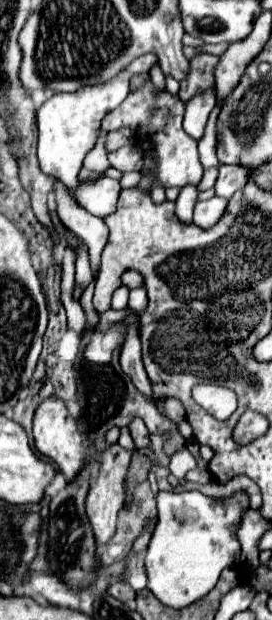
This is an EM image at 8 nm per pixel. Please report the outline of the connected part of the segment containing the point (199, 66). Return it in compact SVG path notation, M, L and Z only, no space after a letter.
M199 55L195 59L191 59L191 73L187 77L187 81L181 81L181 91L179 91L179 99L181 101L189 101L195 93L215 87L215 77L213 77L213 67L217 65L219 57L213 55Z

